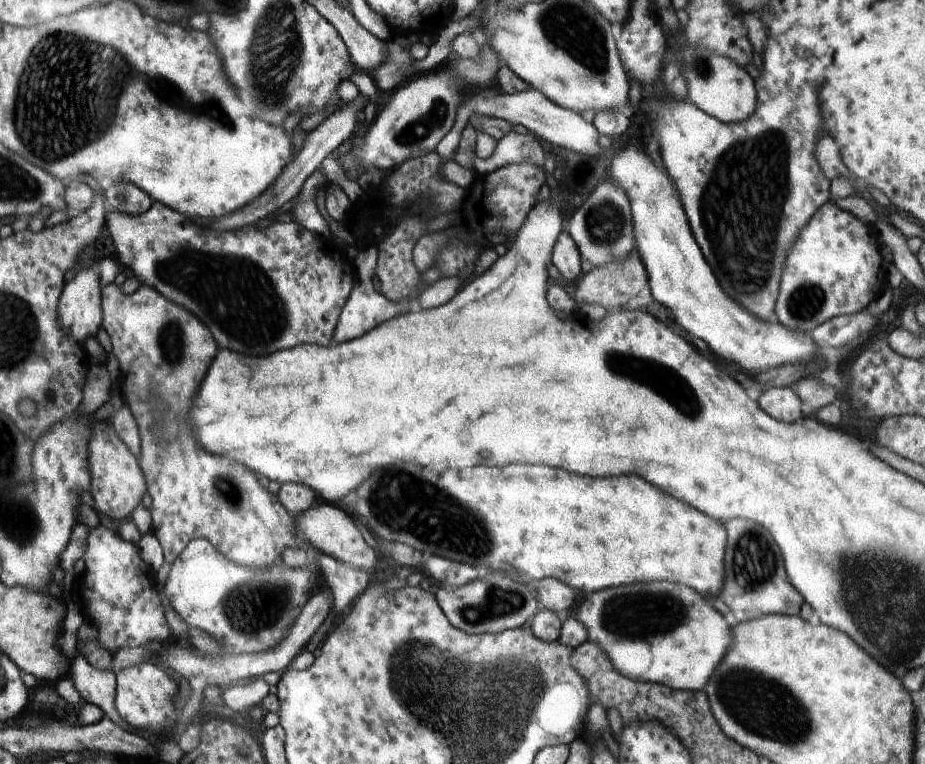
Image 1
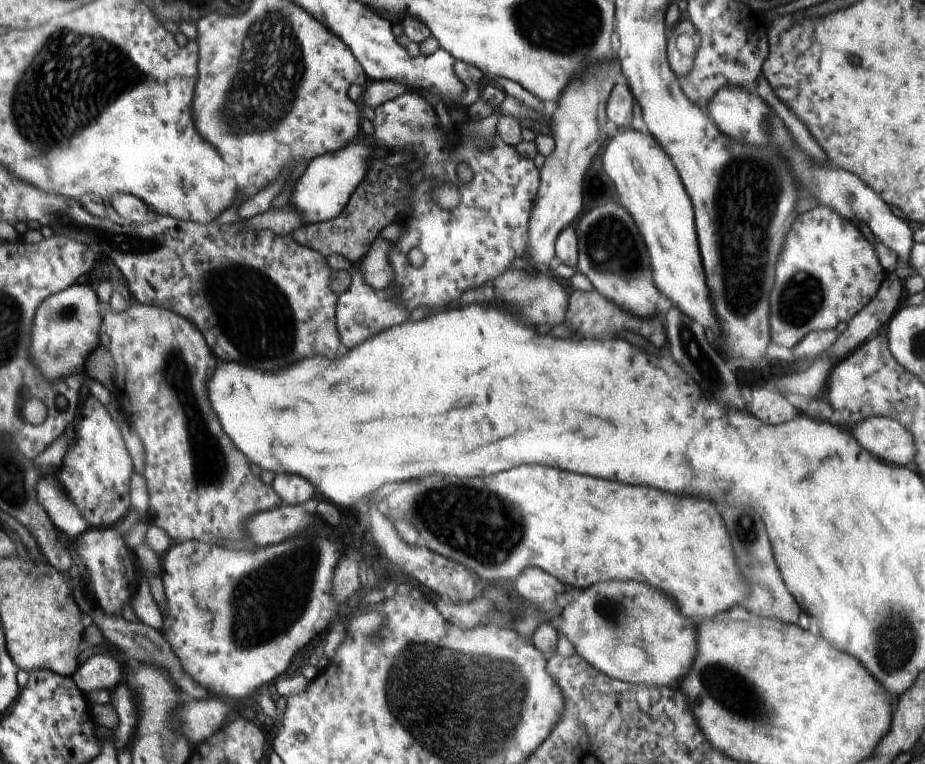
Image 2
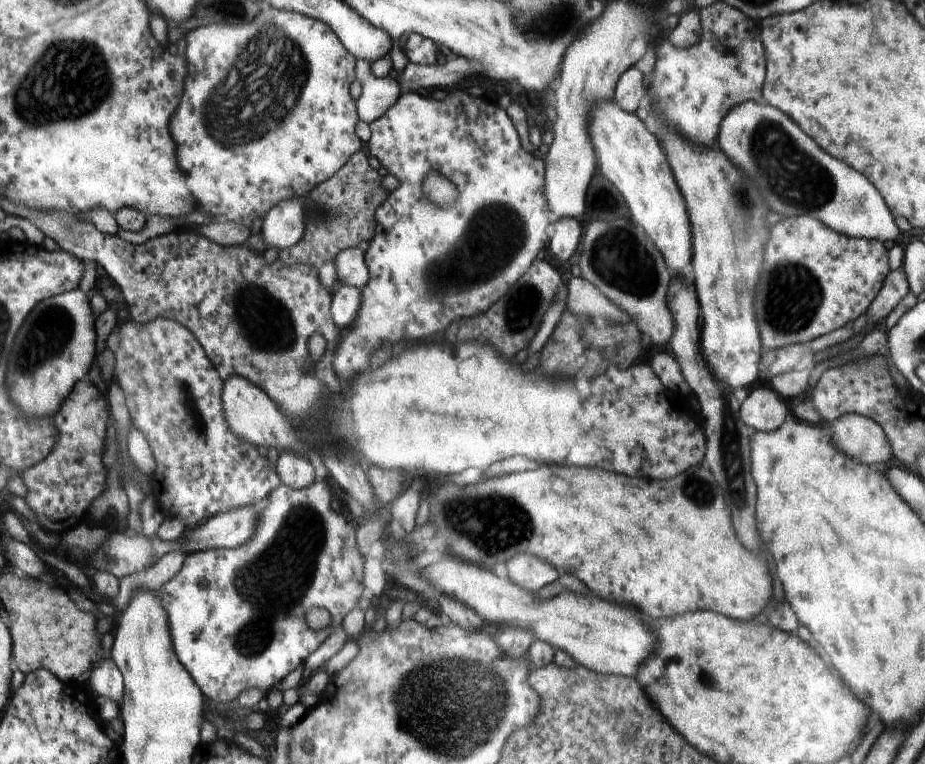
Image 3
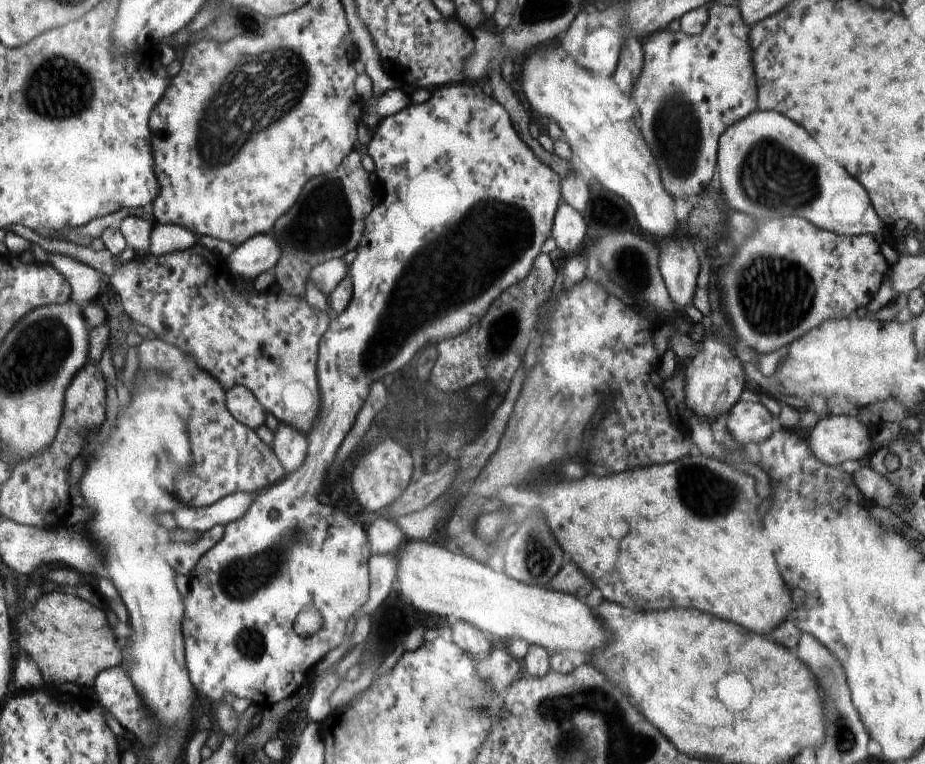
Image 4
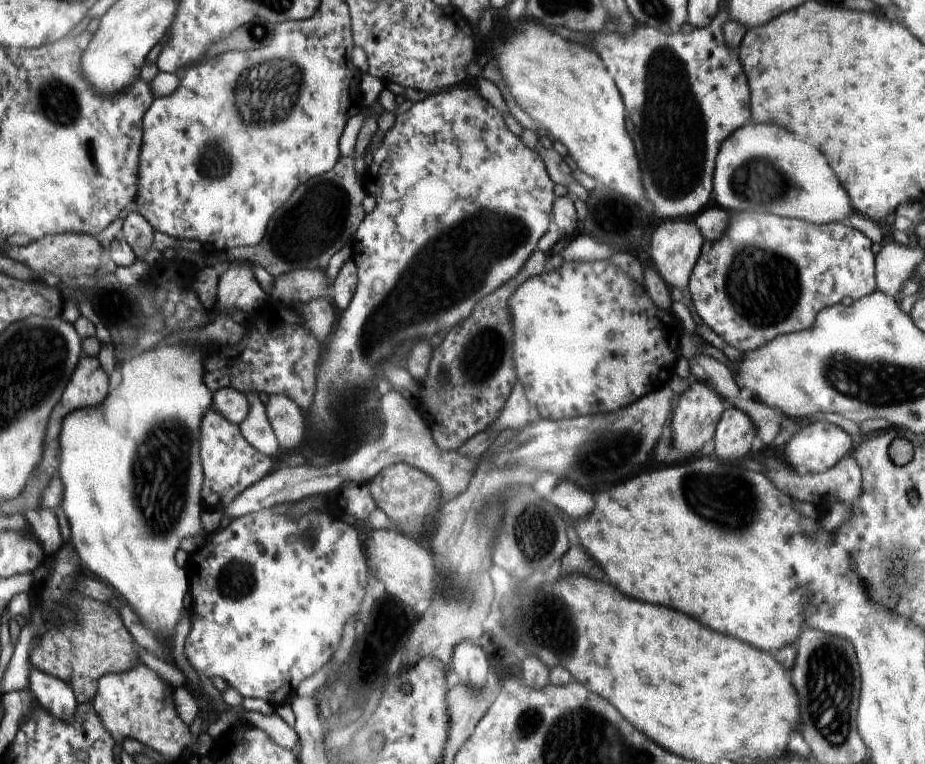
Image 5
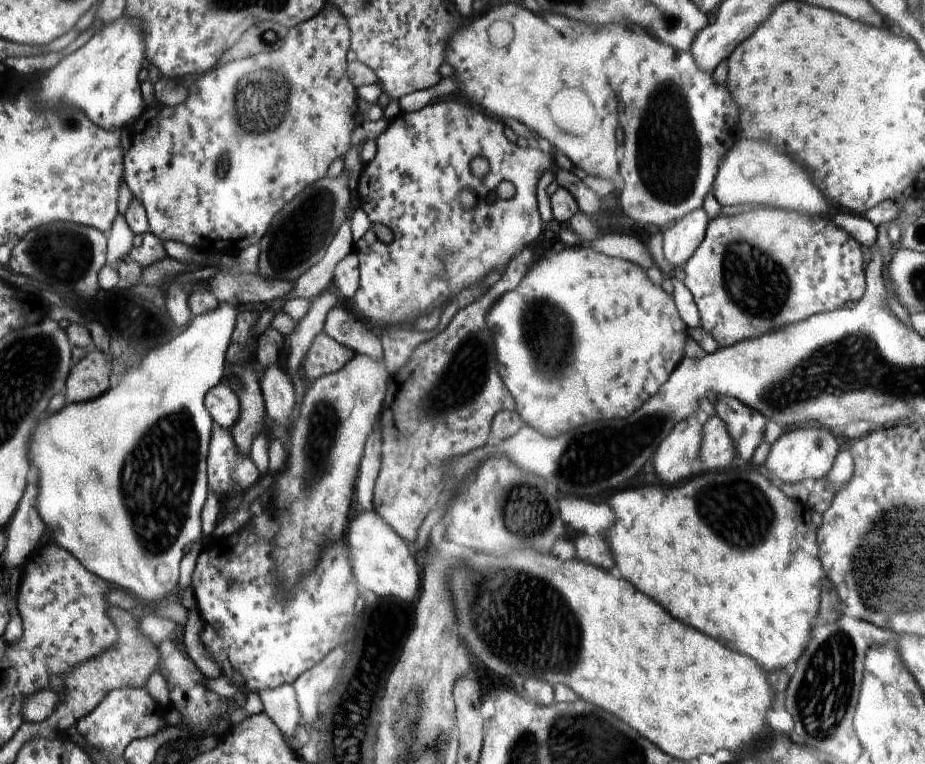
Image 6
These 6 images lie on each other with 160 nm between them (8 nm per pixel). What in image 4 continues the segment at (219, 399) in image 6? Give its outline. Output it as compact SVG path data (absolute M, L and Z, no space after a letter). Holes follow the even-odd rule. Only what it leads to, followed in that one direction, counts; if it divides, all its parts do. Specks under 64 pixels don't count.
M236 385L226 392L228 409L242 424L250 428L262 428L266 424L266 412L261 402L249 388Z

